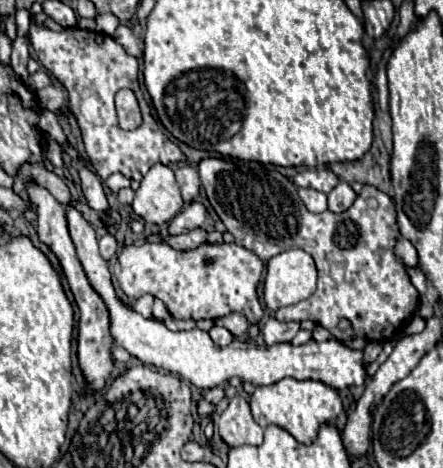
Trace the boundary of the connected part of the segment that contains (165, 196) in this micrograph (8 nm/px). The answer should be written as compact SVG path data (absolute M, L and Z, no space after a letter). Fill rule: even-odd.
M165 164L153 166L143 176L131 208L145 222L167 224L183 208L181 192L173 170Z

